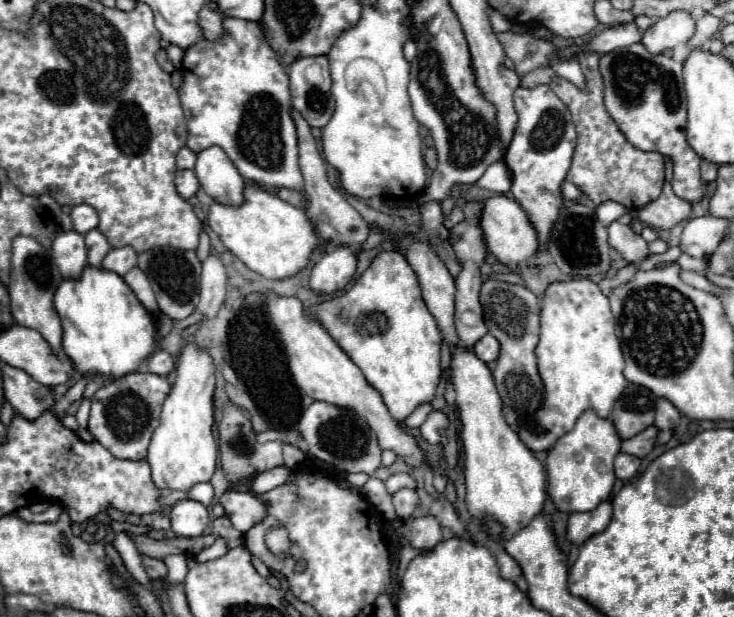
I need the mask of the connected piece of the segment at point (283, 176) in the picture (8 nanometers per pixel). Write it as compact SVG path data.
M223 17L223 37L219 41L201 39L191 45L183 55L181 73L183 85L179 89L179 97L187 119L187 145L195 153L211 145L219 145L235 163L237 171L251 183L263 187L289 187L303 191L303 177L297 163L297 127L293 125L291 117L289 75L285 65L281 65L277 53L269 49L269 41L265 41L265 33L261 33L259 23Z

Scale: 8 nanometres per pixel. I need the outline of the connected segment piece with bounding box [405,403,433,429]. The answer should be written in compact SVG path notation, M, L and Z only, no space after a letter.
M423 403L423 405L419 405L407 419L405 419L405 427L407 429L413 429L413 427L419 427L425 419L427 419L427 415L431 413L431 403Z

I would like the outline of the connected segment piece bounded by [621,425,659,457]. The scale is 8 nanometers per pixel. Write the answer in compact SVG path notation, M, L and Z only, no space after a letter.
M655 425L647 427L645 431L641 431L639 435L631 437L631 439L625 439L621 443L621 449L629 455L635 455L635 457L645 457L657 443L657 435L659 435L659 429Z

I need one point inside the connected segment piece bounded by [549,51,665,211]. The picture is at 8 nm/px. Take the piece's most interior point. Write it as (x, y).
(605, 167)

